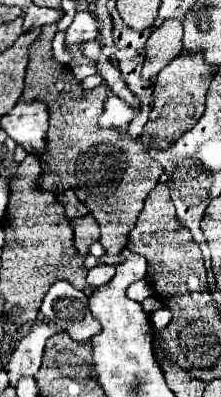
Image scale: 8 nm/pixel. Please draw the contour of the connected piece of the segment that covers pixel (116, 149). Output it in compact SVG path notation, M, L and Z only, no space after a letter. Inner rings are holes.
M58 21L54 25L44 25L42 35L36 45L32 45L24 79L26 85L20 97L20 101L40 97L50 109L48 153L46 157L40 157L44 169L40 189L60 193L64 187L74 187L76 197L88 207L102 229L100 243L106 249L106 255L118 255L126 247L126 237L136 225L144 199L156 187L164 169L150 157L144 143L134 141L128 133L120 133L118 129L102 129L98 125L98 115L104 111L106 85L84 91L72 69L54 59L52 39L56 27Z

